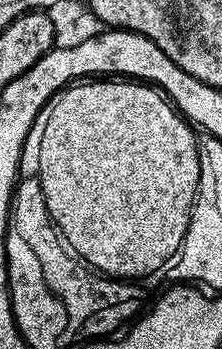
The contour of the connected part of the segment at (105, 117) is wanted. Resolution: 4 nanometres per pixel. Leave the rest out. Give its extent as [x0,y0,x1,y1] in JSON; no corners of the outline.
[37,81,200,281]

